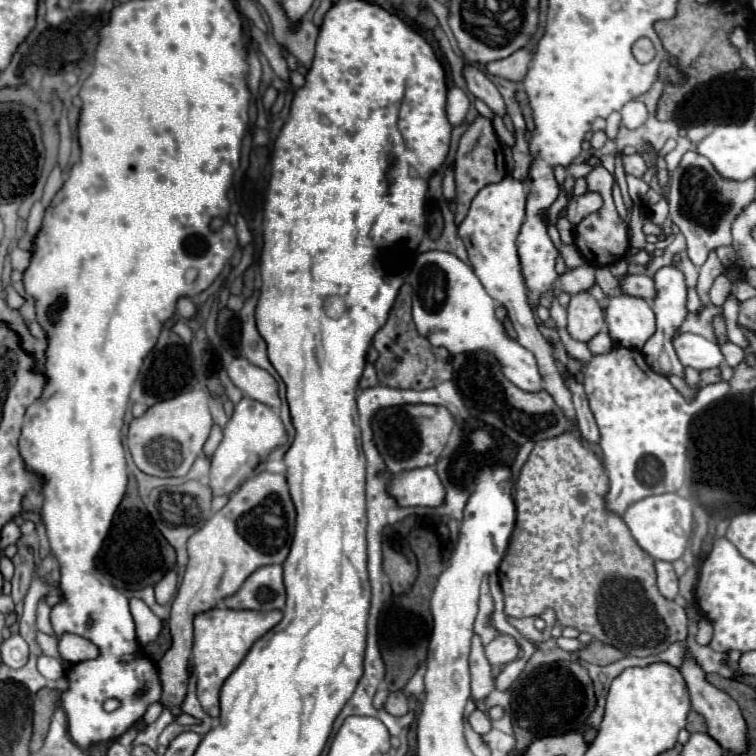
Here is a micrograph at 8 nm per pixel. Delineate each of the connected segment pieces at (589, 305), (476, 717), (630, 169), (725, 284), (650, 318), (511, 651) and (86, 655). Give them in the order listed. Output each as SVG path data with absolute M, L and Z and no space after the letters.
M588 292L574 294L568 304L568 334L574 340L588 342L600 332L602 324L604 316L600 304Z
M476 708L476 710L470 714L470 726L474 728L474 732L486 734L486 732L490 730L490 720L488 720L488 716L486 716L482 710Z
M622 154L622 164L624 164L626 174L632 174L636 178L642 178L642 174L646 172L646 164L644 164L640 154L632 154L632 156Z
M724 274L719 275L709 291L711 304L721 307L730 295L731 288L732 283L730 279Z
M616 294L606 306L606 324L616 346L642 350L656 330L652 306L638 296Z
M500 634L500 636L496 636L496 638L484 648L484 654L486 654L490 666L496 668L496 676L498 676L500 666L510 664L512 660L516 660L516 656L520 654L520 646L518 646L518 642L516 642L512 636Z
M62 634L58 638L58 652L60 652L60 658L70 664L98 656L98 648L90 640L76 634Z

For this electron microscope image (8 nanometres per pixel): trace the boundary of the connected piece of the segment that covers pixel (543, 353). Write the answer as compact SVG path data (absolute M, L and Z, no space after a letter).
M504 176L500 182L488 184L476 194L466 218L460 224L460 238L468 250L468 258L478 280L482 282L486 292L508 310L508 316L518 334L518 342L536 356L540 374L544 378L544 388L552 394L552 398L558 402L564 414L568 418L574 418L570 390L566 390L566 386L562 386L562 378L558 378L558 368L554 366L550 344L538 332L534 312L528 304L528 292L522 278L522 266L518 260L518 246L516 246L516 238L520 234L524 216L526 216L526 188L520 180Z

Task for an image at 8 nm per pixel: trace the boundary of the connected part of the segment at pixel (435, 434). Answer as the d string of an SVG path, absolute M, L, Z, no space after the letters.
M404 404L404 406L392 406L388 410L382 408L372 418L374 442L390 474L398 474L402 470L412 470L412 468L434 466L442 448L448 442L452 426L454 418L444 406L428 406L428 404Z

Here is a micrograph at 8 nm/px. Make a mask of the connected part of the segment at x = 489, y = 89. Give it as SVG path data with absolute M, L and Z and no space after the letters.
M466 64L464 70L462 70L462 76L464 76L466 84L468 84L468 90L470 90L476 98L480 98L482 102L486 102L488 108L492 108L494 114L504 116L504 112L506 112L504 100L502 100L502 96L498 94L496 86L486 78L486 74L484 74L482 70L478 70L478 68L472 66L472 64Z

